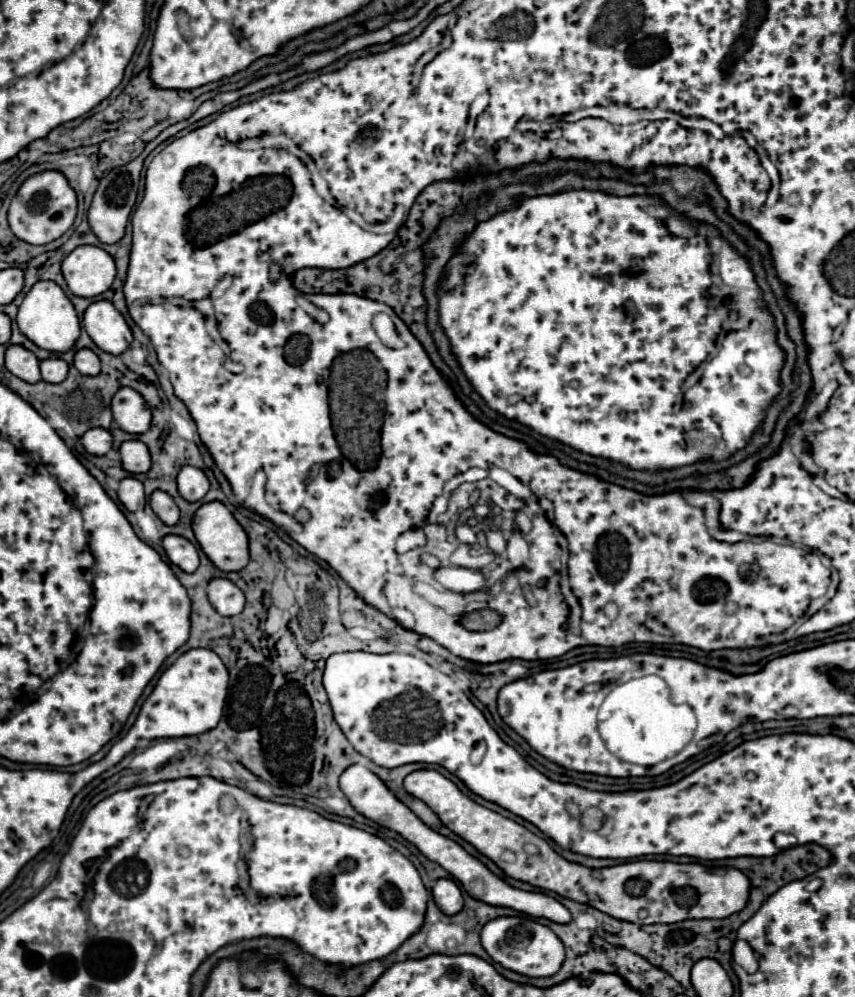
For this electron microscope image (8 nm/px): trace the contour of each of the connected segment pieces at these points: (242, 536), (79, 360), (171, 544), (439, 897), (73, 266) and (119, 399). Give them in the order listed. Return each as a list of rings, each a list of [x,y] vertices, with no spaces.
[[[221,501],[205,503],[195,511],[193,533],[195,533],[195,539],[197,539],[199,547],[203,549],[203,553],[221,571],[239,571],[247,565],[247,561],[249,561],[249,537],[247,537],[245,529],[239,525],[239,521],[233,517],[233,513]]]
[[[79,349],[75,353],[73,365],[79,369],[79,373],[83,375],[97,375],[101,365],[99,365],[99,357],[91,351],[91,349]]]
[[[165,535],[163,537],[163,549],[169,557],[169,561],[177,567],[181,567],[185,573],[193,573],[199,567],[199,555],[193,543],[179,535]]]
[[[437,879],[435,887],[433,887],[433,899],[439,905],[439,909],[447,915],[455,915],[463,907],[461,891],[453,879]]]
[[[81,245],[71,251],[63,265],[63,277],[73,295],[95,297],[111,287],[117,275],[113,257],[97,245]]]
[[[123,387],[115,393],[111,411],[117,425],[127,433],[141,435],[151,425],[151,409],[147,407],[145,399],[131,387]]]

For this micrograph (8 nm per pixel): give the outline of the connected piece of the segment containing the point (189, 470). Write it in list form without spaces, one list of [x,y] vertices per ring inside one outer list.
[[[183,467],[177,477],[179,493],[187,501],[199,501],[209,491],[209,479],[199,467]]]

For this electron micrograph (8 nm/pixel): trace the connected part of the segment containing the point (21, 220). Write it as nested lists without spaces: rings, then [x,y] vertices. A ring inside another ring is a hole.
[[[49,169],[27,177],[9,207],[9,225],[17,239],[23,239],[33,245],[45,245],[61,237],[75,221],[77,215],[77,193],[69,185],[67,177],[61,171]]]

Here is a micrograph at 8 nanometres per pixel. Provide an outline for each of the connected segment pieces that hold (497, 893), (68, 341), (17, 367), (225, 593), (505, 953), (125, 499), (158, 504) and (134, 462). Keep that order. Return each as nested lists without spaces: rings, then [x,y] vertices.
[[[351,765],[349,769],[345,769],[343,775],[339,777],[339,787],[345,793],[345,797],[351,801],[351,805],[361,815],[365,815],[367,819],[371,819],[371,821],[399,833],[403,839],[413,843],[427,859],[439,863],[457,881],[461,881],[463,889],[471,897],[475,897],[475,899],[479,899],[483,903],[495,905],[495,907],[511,907],[515,911],[521,911],[521,913],[527,913],[527,915],[533,915],[533,917],[545,917],[545,919],[551,919],[555,923],[569,923],[571,921],[569,909],[565,905],[561,905],[557,899],[553,899],[553,897],[549,897],[545,893],[539,893],[539,891],[521,891],[521,889],[511,887],[501,877],[493,875],[479,859],[469,855],[457,841],[453,841],[453,839],[449,839],[449,837],[445,837],[441,833],[435,833],[431,827],[423,825],[423,821],[419,821],[419,817],[415,817],[415,813],[411,813],[411,809],[407,809],[407,805],[403,805],[387,789],[387,785],[383,785],[383,781],[373,771],[369,771],[367,767]]]
[[[37,281],[31,287],[31,291],[25,295],[19,307],[17,325],[37,347],[53,353],[63,353],[71,349],[73,343],[79,339],[79,331],[81,331],[79,317],[73,303],[55,281]]]
[[[9,345],[5,351],[5,367],[27,383],[37,383],[41,379],[39,359],[23,345]]]
[[[211,579],[207,585],[207,597],[221,615],[239,615],[245,607],[243,591],[229,579]]]
[[[497,917],[481,929],[481,945],[495,963],[527,977],[555,975],[565,959],[565,947],[559,937],[543,923],[531,917]]]
[[[125,477],[119,481],[119,501],[125,505],[129,511],[143,509],[145,505],[145,493],[143,493],[143,483],[135,477]]]
[[[163,491],[151,493],[149,505],[165,525],[175,525],[179,521],[179,507],[175,505],[175,501],[169,493],[163,493]]]
[[[137,439],[125,441],[119,447],[119,455],[121,455],[123,467],[133,475],[145,473],[151,467],[151,455],[149,455],[149,449],[143,441],[137,441]]]

